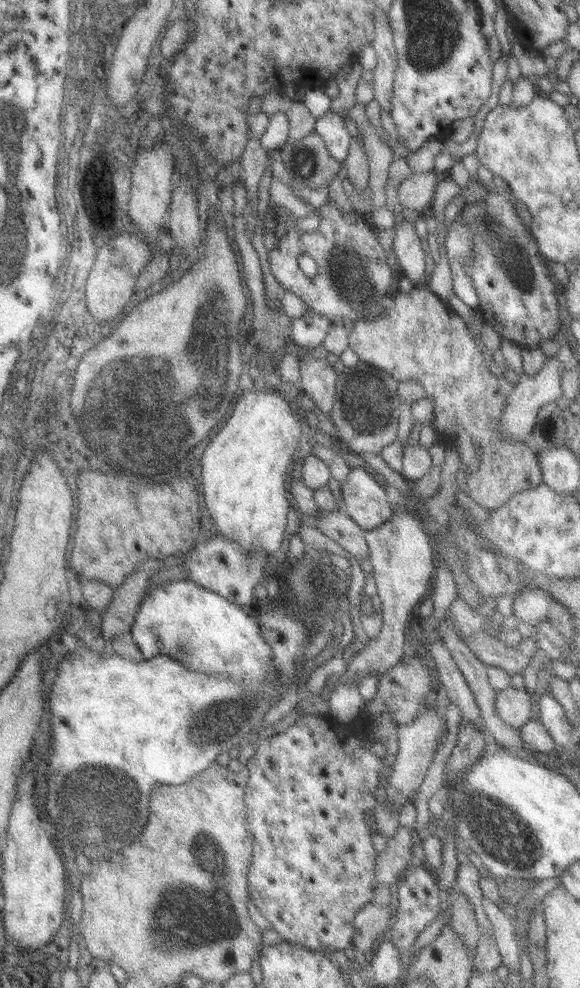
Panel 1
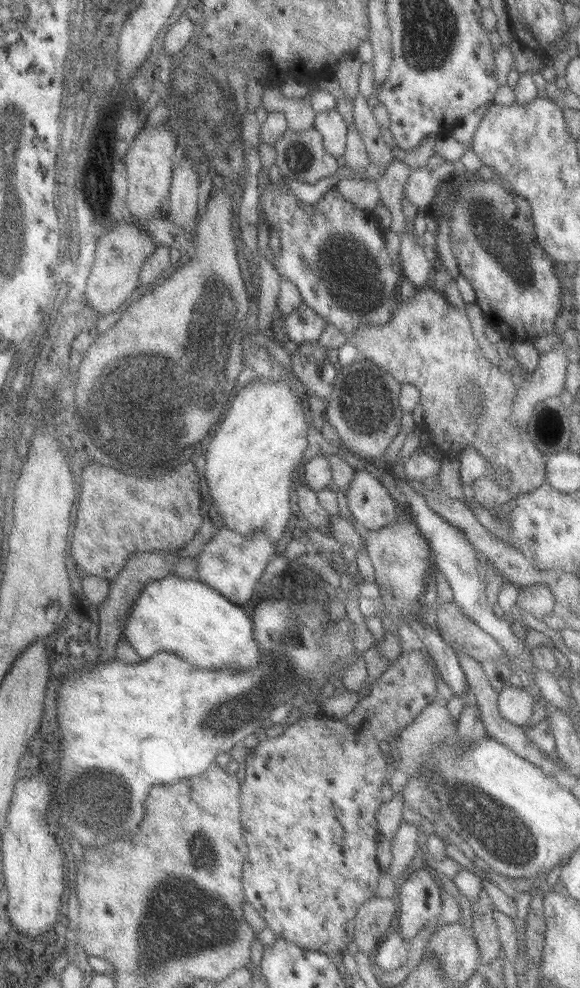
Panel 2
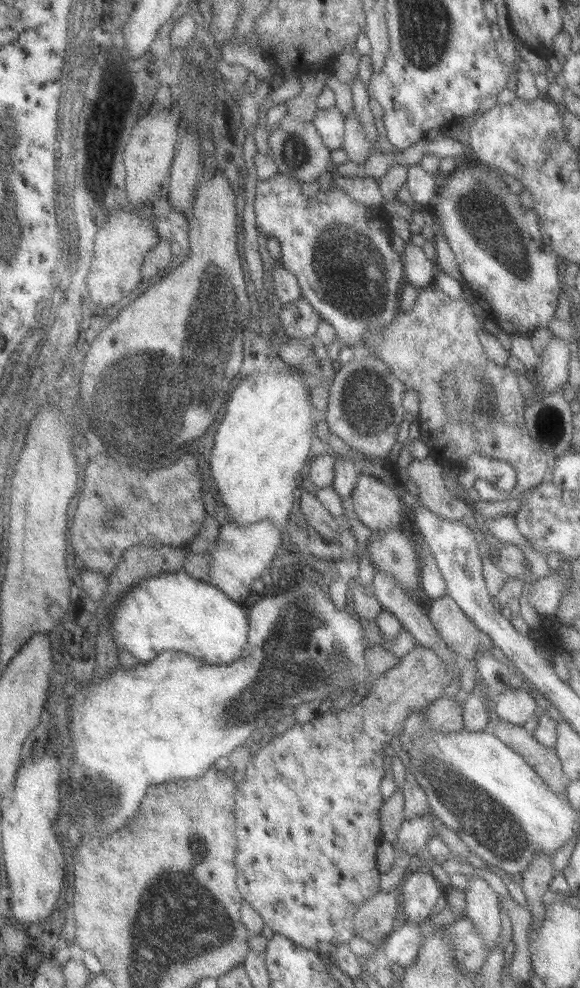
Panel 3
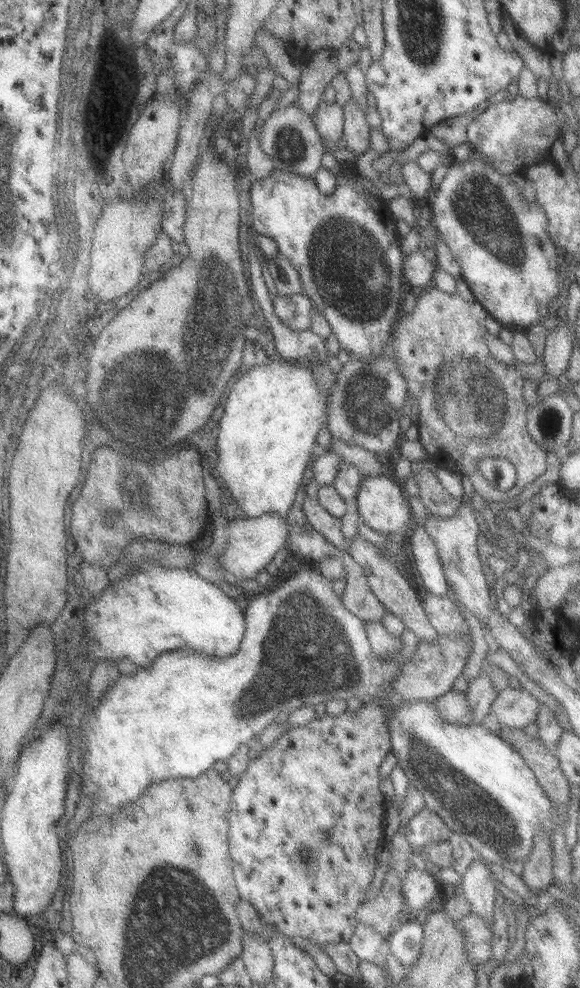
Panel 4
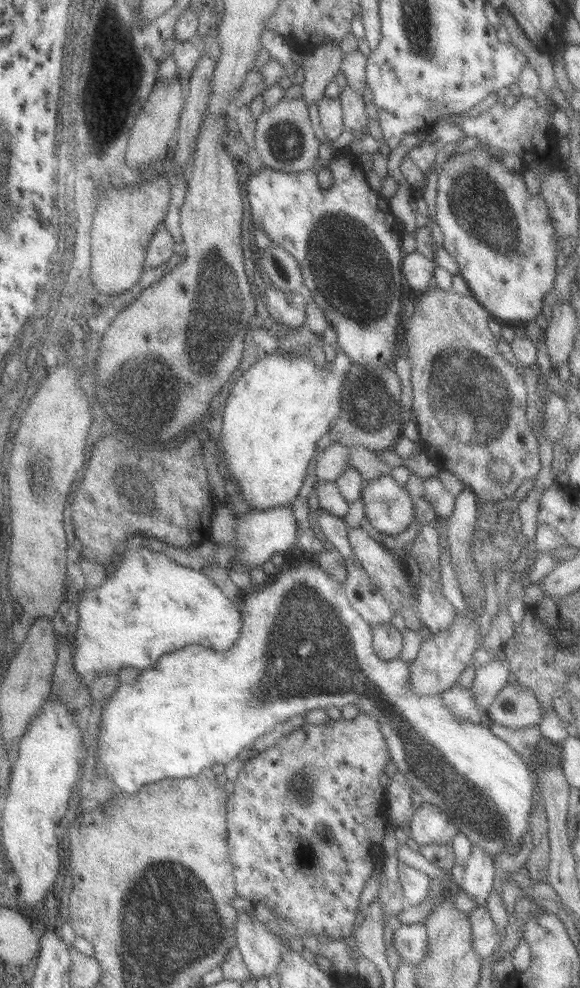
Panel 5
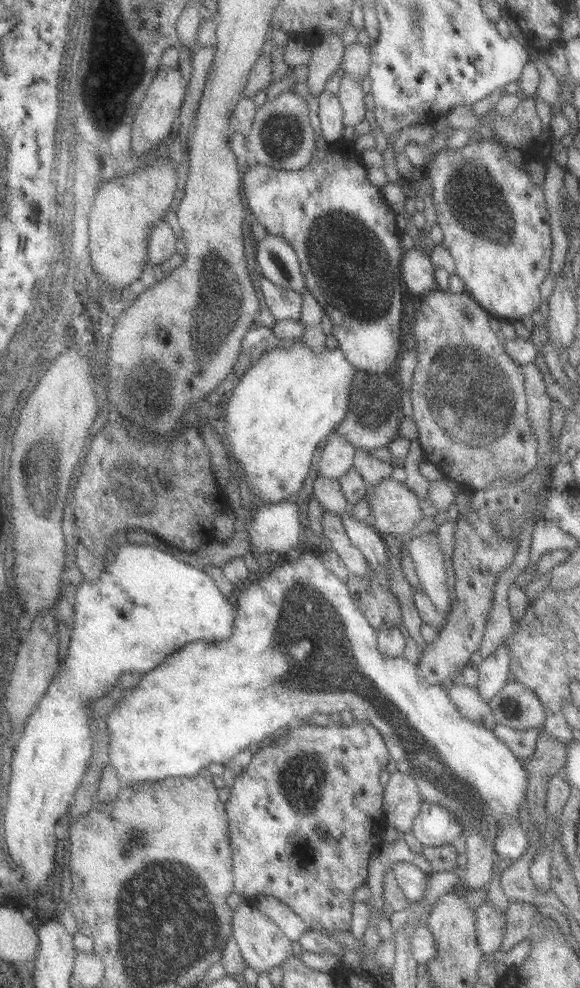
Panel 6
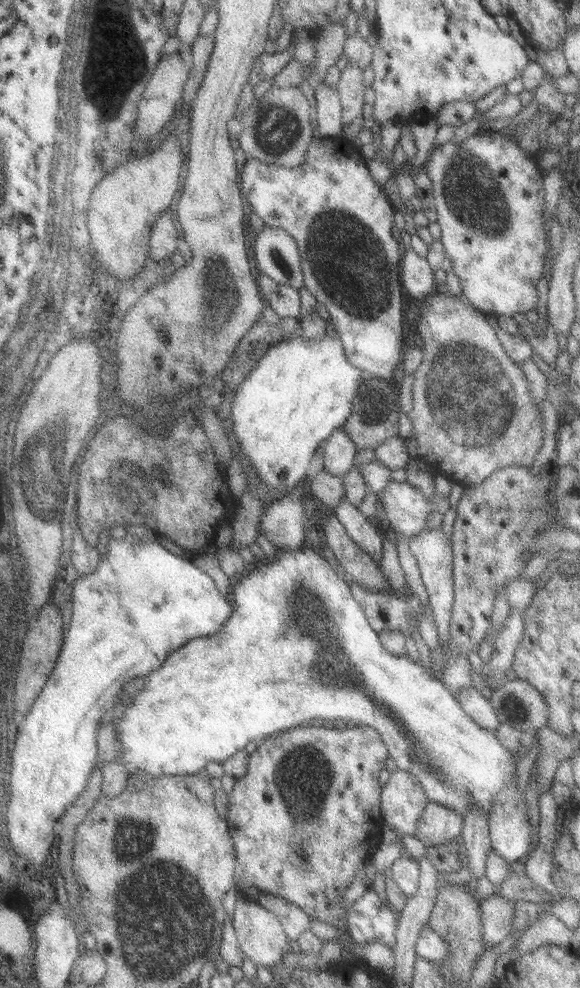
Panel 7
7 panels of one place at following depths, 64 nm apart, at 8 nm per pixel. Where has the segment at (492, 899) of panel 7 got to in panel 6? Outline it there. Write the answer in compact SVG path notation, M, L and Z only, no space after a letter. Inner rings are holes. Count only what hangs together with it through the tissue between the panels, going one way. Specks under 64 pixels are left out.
M487 902L477 906L474 912L477 949L481 955L498 955L505 933L505 913L497 913Z

